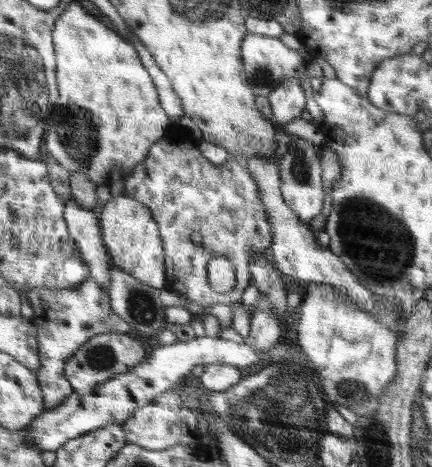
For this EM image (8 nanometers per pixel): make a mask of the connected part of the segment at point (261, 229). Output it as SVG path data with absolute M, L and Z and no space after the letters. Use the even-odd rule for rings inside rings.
M190 135L179 141L165 136L149 147L144 162L134 167L132 173L124 180L124 194L148 206L152 218L158 224L165 256L164 289L204 307L212 304L232 306L241 302L245 289L250 287L253 281L248 267L250 256L263 254L268 246L272 247L272 231L268 225L266 209L260 201L258 185L254 183L252 175L245 167L232 157L221 165L213 165L202 156L194 136ZM194 231L201 233L202 243L193 243L191 233ZM218 256L228 258L235 267L235 284L229 293L217 293L210 287L208 281L206 266L212 258Z

